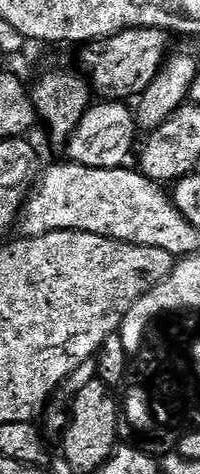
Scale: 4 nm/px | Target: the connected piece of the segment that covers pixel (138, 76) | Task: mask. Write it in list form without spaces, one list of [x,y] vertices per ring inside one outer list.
[[[128,28],[117,36],[105,40],[94,40],[82,47],[80,71],[87,77],[94,89],[101,88],[102,97],[129,98],[140,97],[160,74],[170,55],[170,33],[161,28]]]

